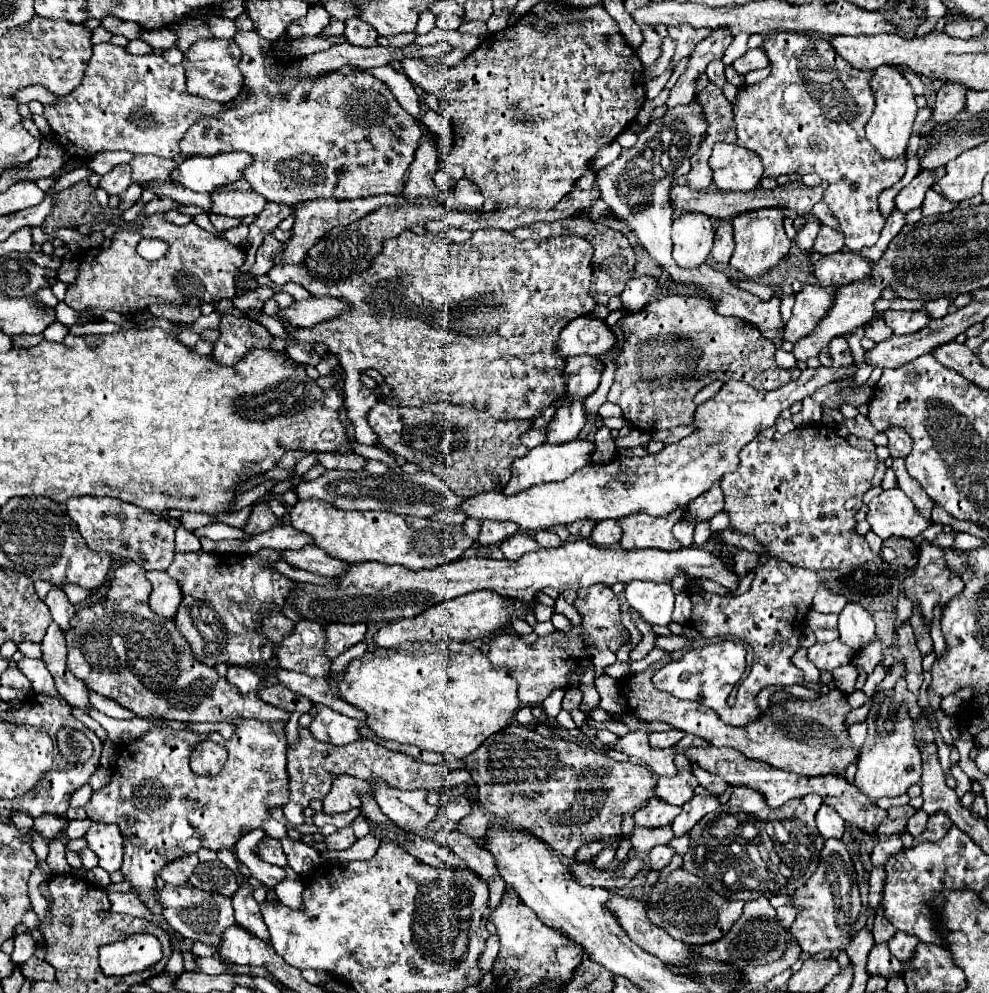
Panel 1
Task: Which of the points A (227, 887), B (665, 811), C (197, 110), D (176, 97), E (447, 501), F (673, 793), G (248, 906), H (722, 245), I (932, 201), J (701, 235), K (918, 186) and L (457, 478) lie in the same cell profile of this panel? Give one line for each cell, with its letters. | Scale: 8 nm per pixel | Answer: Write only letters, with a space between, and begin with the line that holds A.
A
B
C D
E
F
G
H
I
J
K
L

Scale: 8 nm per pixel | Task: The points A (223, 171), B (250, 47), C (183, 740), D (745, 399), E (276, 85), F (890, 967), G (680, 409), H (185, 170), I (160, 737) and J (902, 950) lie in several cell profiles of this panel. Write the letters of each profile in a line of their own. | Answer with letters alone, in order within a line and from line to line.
A H
B E
C I
D
F
G
J

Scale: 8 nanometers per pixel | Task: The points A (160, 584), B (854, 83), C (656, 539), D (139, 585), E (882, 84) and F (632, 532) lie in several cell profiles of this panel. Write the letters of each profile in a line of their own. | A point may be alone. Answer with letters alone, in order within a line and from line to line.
A
B
C F
D
E

